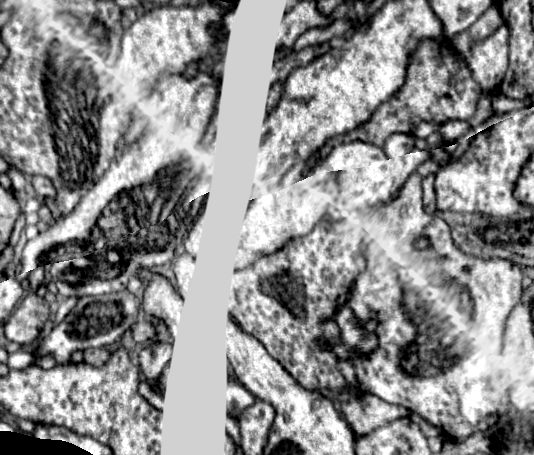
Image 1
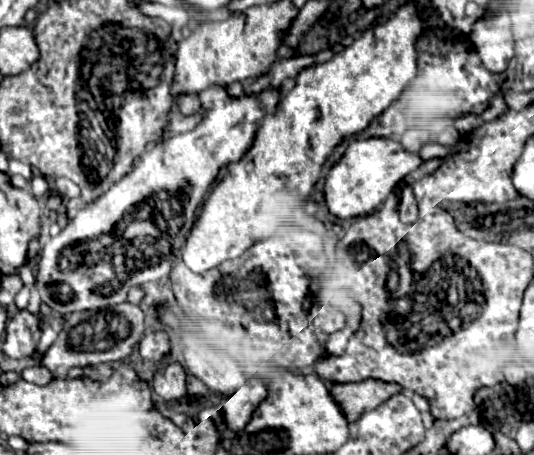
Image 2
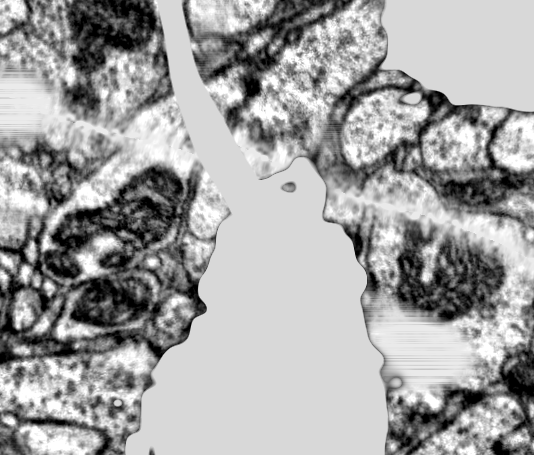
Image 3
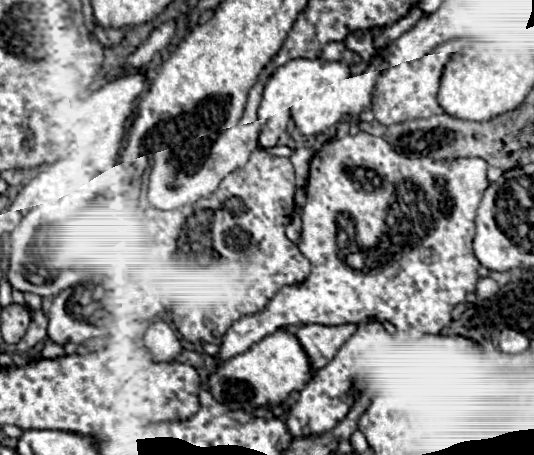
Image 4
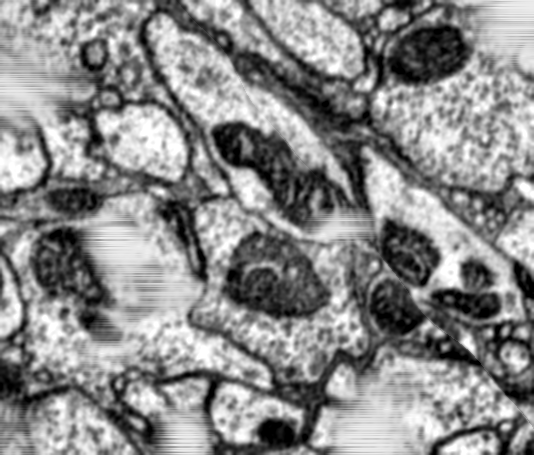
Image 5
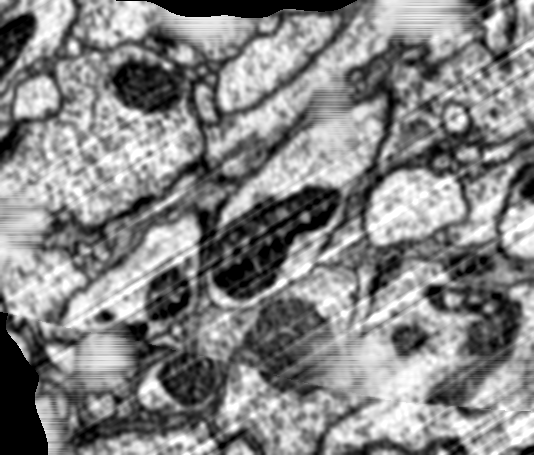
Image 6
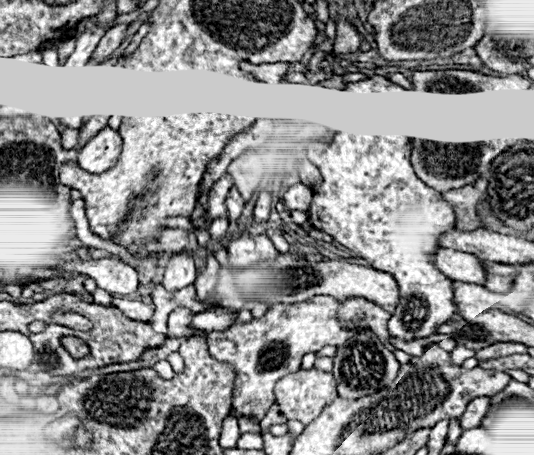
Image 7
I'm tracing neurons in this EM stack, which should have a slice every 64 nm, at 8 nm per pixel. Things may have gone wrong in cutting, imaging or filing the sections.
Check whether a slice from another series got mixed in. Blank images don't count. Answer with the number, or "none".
7

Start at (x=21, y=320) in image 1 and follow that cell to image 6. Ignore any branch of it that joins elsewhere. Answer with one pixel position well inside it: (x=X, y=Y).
(x=102, y=405)

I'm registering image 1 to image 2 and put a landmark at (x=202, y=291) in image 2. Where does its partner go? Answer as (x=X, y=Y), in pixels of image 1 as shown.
(x=239, y=290)

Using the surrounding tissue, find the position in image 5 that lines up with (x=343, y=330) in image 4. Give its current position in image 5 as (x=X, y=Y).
(x=161, y=381)

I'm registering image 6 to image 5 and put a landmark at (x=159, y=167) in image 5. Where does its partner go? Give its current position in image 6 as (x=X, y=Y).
(x=391, y=230)

